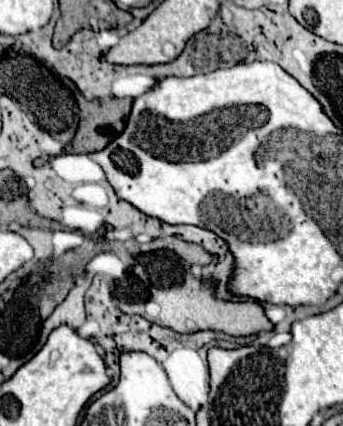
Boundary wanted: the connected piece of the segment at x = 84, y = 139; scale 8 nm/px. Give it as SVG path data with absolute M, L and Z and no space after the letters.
M79 94L76 102L79 107L78 130L74 140L65 146L67 153L92 153L102 150L112 138L116 138L124 130L124 119L129 116L133 99L88 101Z

